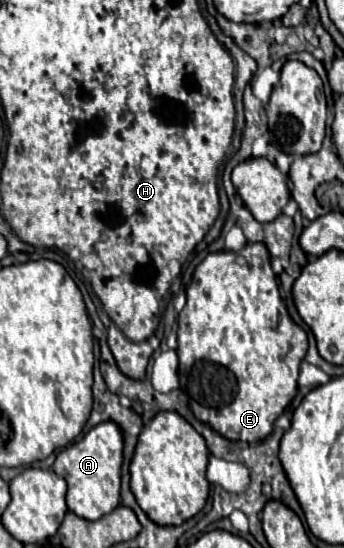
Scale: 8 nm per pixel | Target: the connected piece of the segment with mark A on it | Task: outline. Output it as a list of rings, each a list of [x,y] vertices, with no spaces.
[[[112,421],[96,425],[78,443],[68,445],[56,455],[52,471],[68,483],[66,505],[86,521],[98,521],[102,515],[120,505],[120,467],[122,467],[122,433]]]

